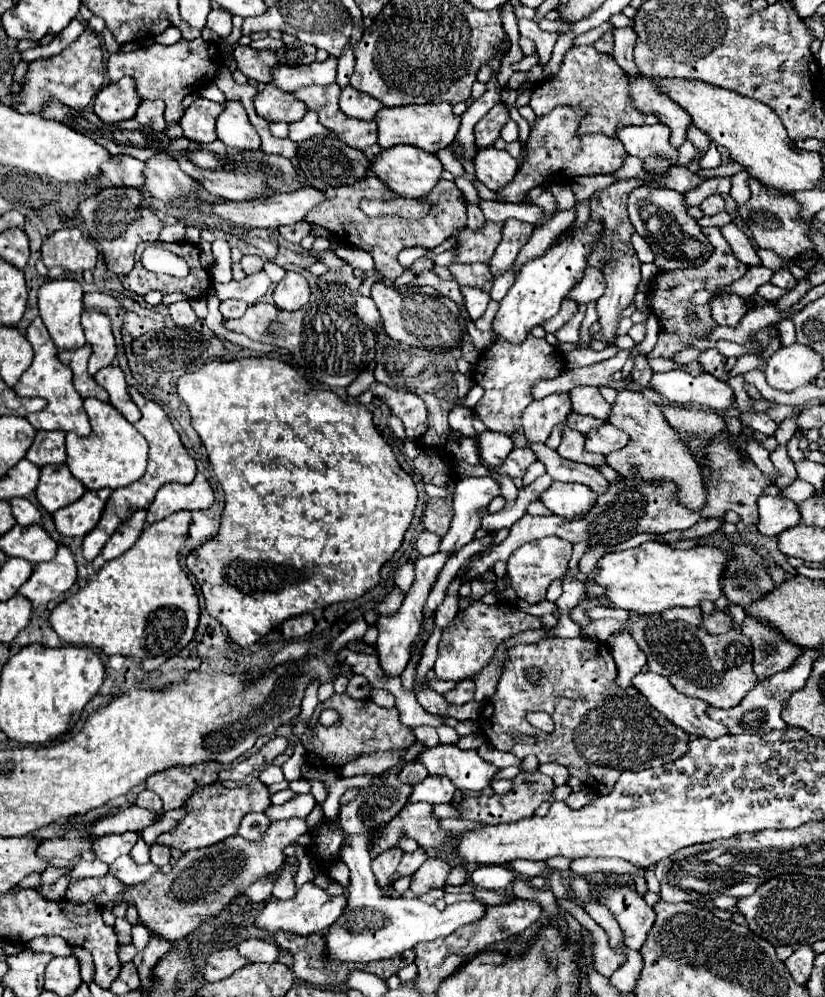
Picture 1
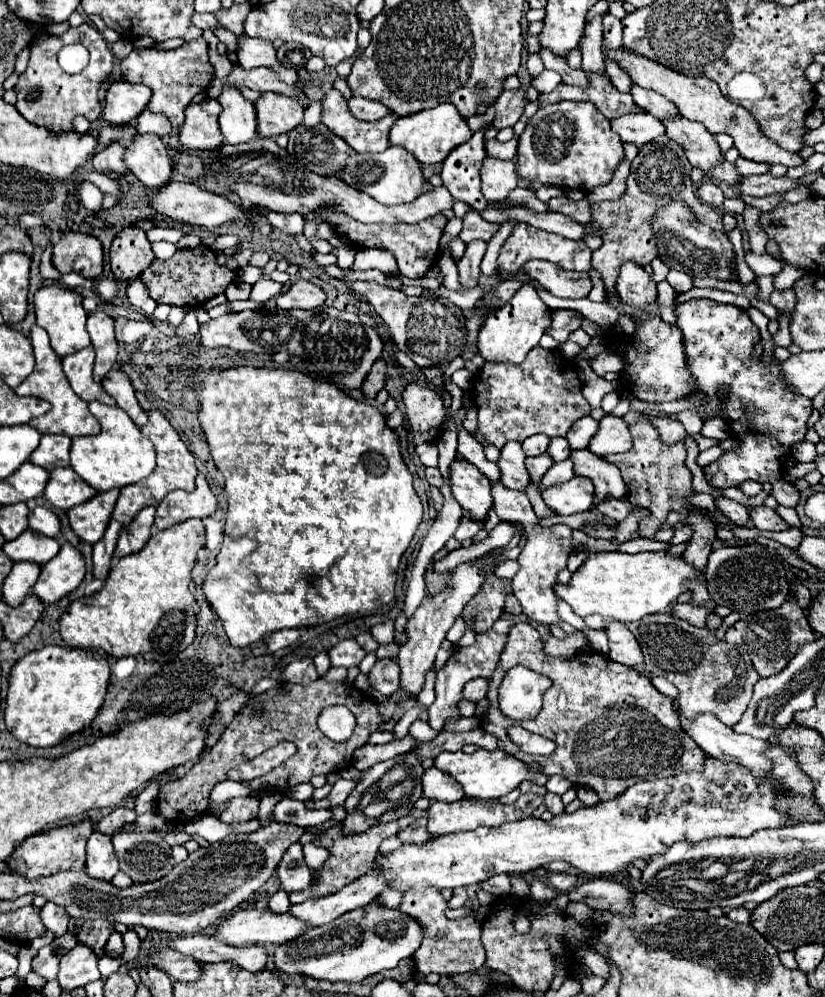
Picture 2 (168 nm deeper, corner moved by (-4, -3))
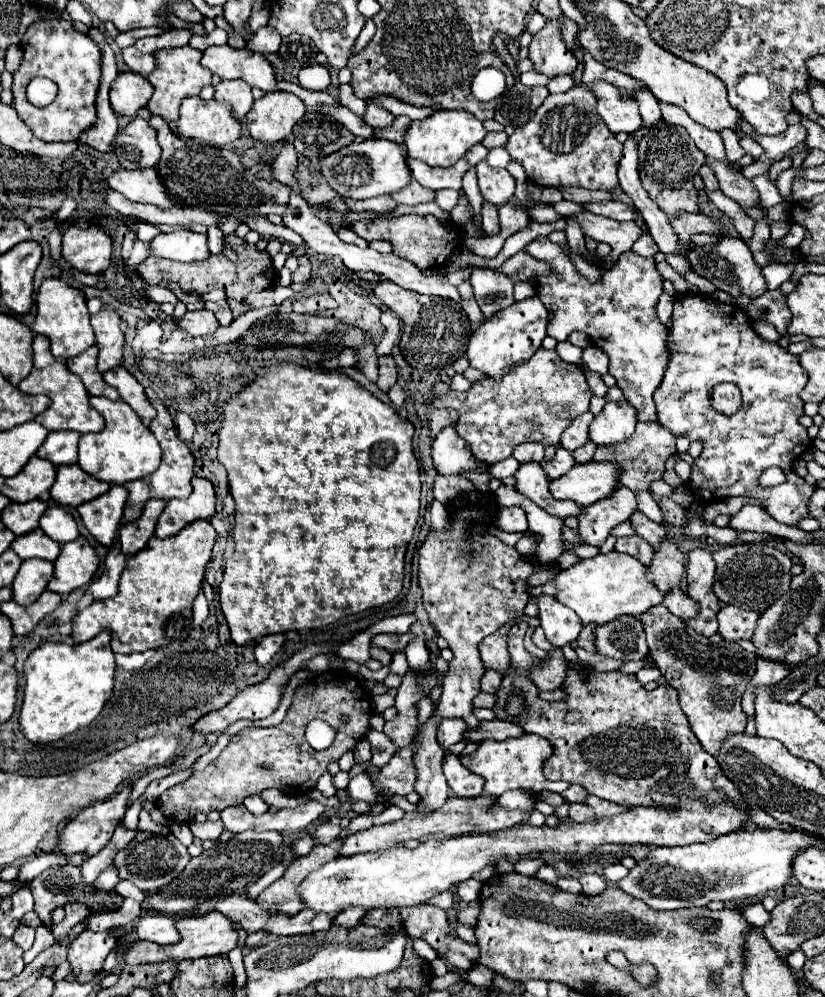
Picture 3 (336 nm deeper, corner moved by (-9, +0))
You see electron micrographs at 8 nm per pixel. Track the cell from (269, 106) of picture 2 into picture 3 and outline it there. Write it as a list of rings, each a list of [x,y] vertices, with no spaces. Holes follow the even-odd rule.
[[[269,92],[255,100],[253,112],[247,118],[247,130],[255,140],[275,144],[285,140],[293,126],[303,118],[305,104],[301,98],[289,92]]]

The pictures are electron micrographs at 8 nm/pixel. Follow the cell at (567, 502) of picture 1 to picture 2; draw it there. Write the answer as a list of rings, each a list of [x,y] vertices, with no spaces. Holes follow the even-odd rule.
[[[580,475],[572,477],[566,483],[546,487],[542,491],[544,503],[558,515],[574,515],[588,511],[592,505],[592,497],[594,497],[594,487],[590,479]]]

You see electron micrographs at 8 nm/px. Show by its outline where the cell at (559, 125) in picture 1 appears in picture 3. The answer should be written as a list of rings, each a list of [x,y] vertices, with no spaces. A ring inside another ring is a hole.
[[[573,86],[569,92],[547,96],[535,116],[525,124],[515,128],[509,136],[505,150],[523,164],[527,178],[541,186],[581,186],[589,190],[611,190],[617,186],[617,166],[623,152],[623,144],[615,138],[615,134],[603,124],[601,116],[595,110],[595,96],[587,92],[583,86]]]

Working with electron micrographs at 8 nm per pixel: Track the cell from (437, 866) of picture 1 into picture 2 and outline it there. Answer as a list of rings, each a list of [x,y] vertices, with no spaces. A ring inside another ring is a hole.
[[[428,887],[422,893],[414,893],[414,891],[404,893],[398,911],[406,913],[412,919],[418,919],[418,923],[422,923],[424,941],[422,941],[420,949],[414,953],[416,969],[420,973],[424,973],[424,975],[428,975],[428,973],[458,975],[458,973],[466,973],[466,971],[474,971],[474,969],[482,967],[484,947],[480,943],[480,931],[482,931],[480,923],[474,921],[474,917],[456,919],[456,921],[446,919],[444,899],[436,887]]]

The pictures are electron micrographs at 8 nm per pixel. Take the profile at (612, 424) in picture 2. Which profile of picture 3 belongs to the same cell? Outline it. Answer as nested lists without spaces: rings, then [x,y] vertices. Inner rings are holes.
[[[607,402],[589,426],[589,438],[597,446],[619,444],[633,436],[637,426],[635,408],[629,402]]]

